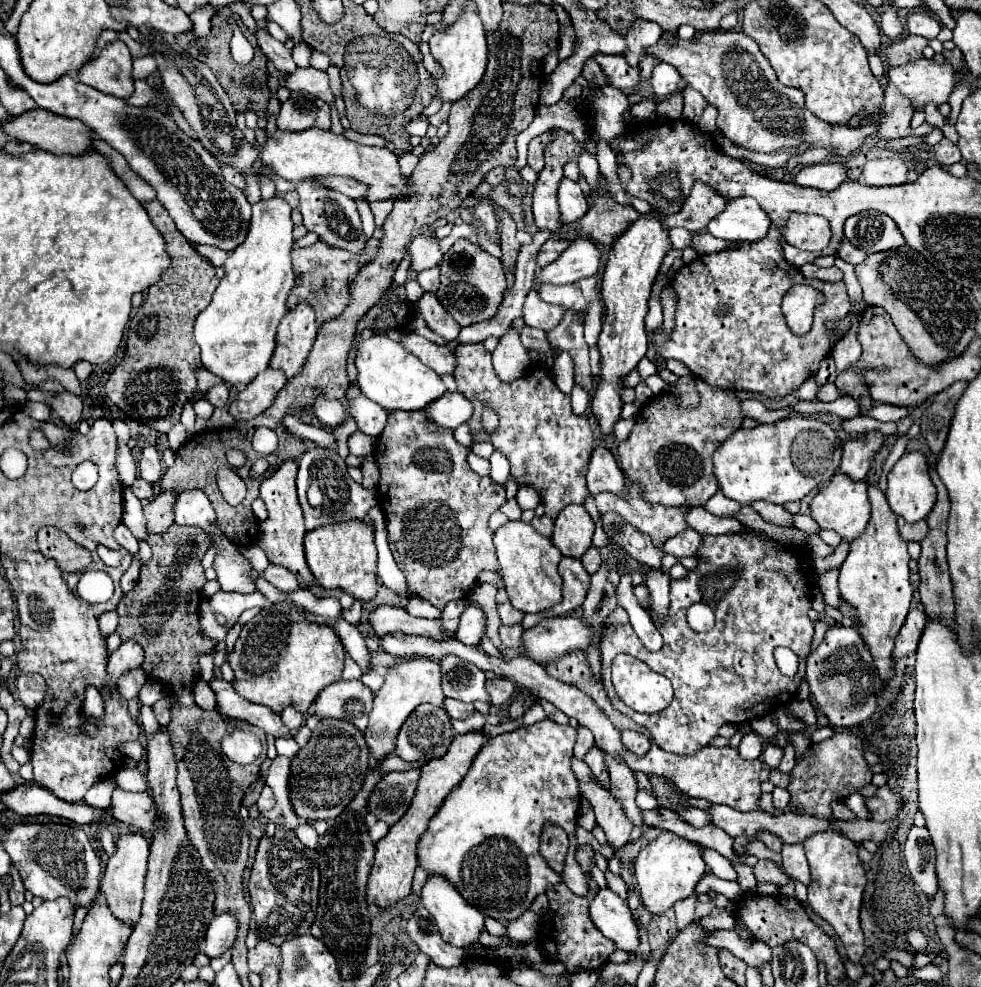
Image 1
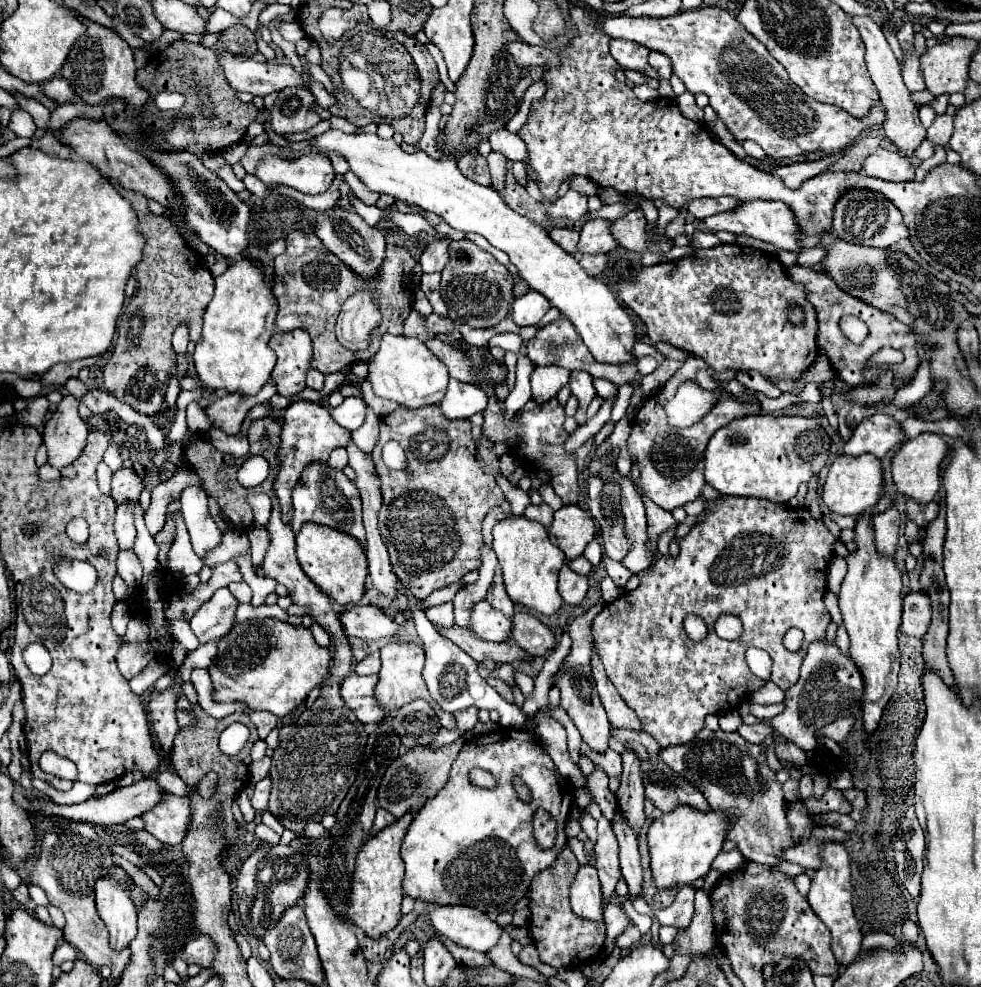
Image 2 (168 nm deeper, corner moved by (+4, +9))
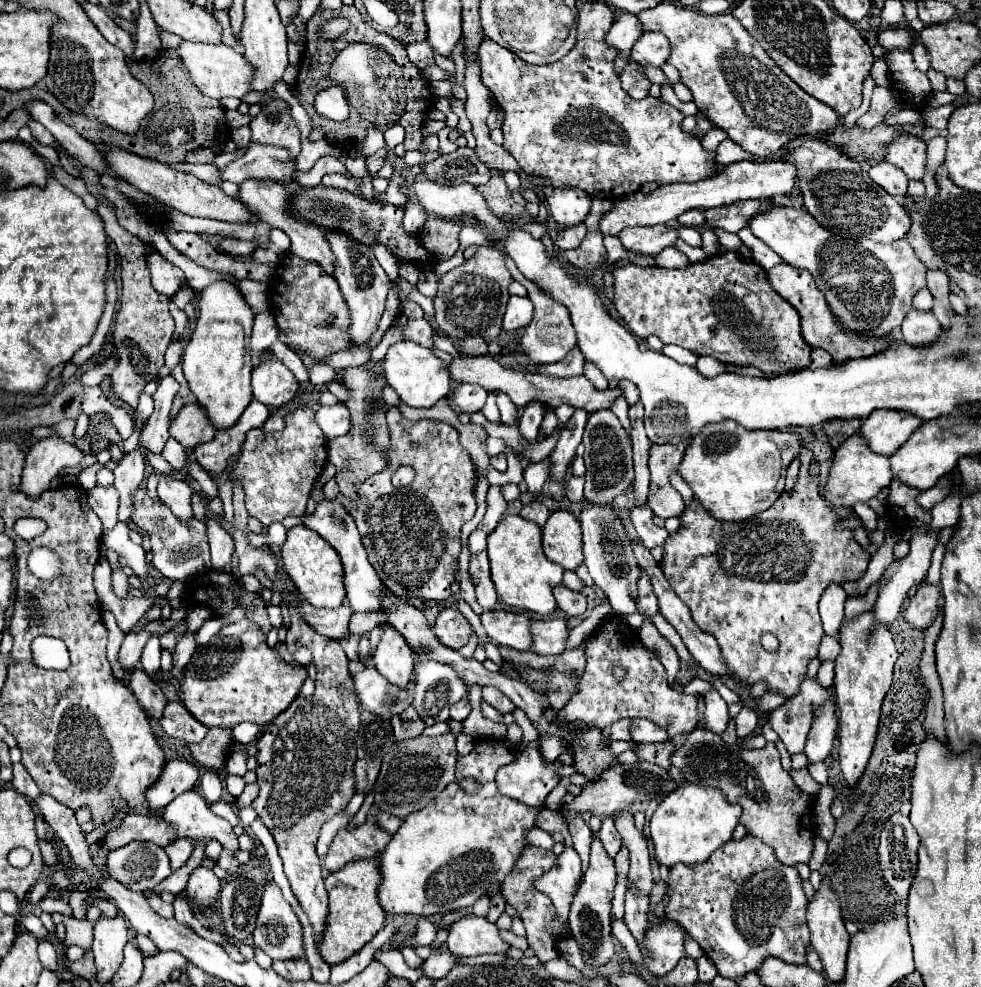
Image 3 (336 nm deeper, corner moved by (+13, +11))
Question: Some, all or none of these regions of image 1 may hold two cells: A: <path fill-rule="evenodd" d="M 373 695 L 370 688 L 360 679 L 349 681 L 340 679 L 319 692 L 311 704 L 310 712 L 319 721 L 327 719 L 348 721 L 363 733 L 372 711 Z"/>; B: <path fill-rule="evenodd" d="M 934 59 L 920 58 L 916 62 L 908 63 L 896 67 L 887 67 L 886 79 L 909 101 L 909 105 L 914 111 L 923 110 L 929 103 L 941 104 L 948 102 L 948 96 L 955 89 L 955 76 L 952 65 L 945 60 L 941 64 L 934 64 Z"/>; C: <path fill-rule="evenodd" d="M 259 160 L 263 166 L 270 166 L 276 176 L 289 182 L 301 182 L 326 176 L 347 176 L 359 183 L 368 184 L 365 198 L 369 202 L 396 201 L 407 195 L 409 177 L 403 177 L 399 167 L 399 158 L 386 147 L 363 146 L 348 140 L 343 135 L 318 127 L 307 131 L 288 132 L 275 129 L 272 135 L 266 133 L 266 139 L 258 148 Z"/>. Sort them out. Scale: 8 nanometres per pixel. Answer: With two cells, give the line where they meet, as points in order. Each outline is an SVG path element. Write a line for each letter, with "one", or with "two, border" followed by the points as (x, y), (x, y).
A: one
B: one
C: one

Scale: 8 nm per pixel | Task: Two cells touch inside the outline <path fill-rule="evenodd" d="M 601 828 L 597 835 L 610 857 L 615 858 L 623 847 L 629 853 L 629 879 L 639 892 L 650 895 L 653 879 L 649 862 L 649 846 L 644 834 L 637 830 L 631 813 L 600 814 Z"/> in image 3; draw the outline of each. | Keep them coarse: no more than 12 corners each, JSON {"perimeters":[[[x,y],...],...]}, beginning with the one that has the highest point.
{"perimeters":[[[614,813],[620,844],[629,853],[629,879],[650,895],[649,846],[634,815]],[[600,814],[599,835],[613,859],[622,848],[610,815]]]}

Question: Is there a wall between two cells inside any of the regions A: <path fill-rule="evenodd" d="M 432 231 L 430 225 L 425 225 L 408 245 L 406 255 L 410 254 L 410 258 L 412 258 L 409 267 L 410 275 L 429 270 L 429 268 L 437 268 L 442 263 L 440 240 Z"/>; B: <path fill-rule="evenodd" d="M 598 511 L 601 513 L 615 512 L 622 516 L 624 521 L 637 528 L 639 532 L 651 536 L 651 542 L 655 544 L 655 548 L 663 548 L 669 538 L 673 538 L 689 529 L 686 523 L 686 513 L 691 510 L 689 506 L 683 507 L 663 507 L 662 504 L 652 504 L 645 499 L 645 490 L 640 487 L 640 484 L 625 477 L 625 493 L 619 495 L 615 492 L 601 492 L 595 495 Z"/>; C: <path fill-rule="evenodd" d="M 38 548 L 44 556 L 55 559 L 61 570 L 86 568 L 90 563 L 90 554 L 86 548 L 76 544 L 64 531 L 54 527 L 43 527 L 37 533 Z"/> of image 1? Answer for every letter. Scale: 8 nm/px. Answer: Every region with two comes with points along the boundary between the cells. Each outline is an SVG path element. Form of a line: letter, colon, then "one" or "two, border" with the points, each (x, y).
A: one
B: one
C: one

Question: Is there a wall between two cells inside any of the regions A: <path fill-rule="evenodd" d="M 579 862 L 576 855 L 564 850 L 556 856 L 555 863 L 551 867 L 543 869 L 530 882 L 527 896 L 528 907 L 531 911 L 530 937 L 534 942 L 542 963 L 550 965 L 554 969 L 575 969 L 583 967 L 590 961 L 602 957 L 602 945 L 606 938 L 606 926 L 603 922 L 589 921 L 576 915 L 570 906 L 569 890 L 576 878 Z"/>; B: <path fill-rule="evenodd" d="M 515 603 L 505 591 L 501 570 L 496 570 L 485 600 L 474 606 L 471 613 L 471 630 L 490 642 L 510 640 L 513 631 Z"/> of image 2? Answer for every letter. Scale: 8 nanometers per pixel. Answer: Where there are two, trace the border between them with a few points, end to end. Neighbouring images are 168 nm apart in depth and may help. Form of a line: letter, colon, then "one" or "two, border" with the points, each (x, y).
A: one
B: two, border (485, 599), (501, 612), (512, 616)

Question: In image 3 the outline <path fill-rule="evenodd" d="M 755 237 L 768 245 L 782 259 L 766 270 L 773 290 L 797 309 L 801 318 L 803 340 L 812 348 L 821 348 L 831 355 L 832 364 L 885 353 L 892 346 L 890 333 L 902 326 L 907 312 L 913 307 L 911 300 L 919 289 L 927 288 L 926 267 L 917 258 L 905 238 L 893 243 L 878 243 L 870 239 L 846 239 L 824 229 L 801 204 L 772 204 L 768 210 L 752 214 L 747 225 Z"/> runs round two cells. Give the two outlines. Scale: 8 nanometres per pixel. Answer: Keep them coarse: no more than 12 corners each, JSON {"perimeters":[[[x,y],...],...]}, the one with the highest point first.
{"perimeters":[[[801,204],[747,225],[811,272],[844,329],[902,326],[927,288],[905,238],[846,239]],[[778,263],[773,290],[797,309],[803,340],[832,364],[885,353],[890,334],[844,329],[811,272]]]}

